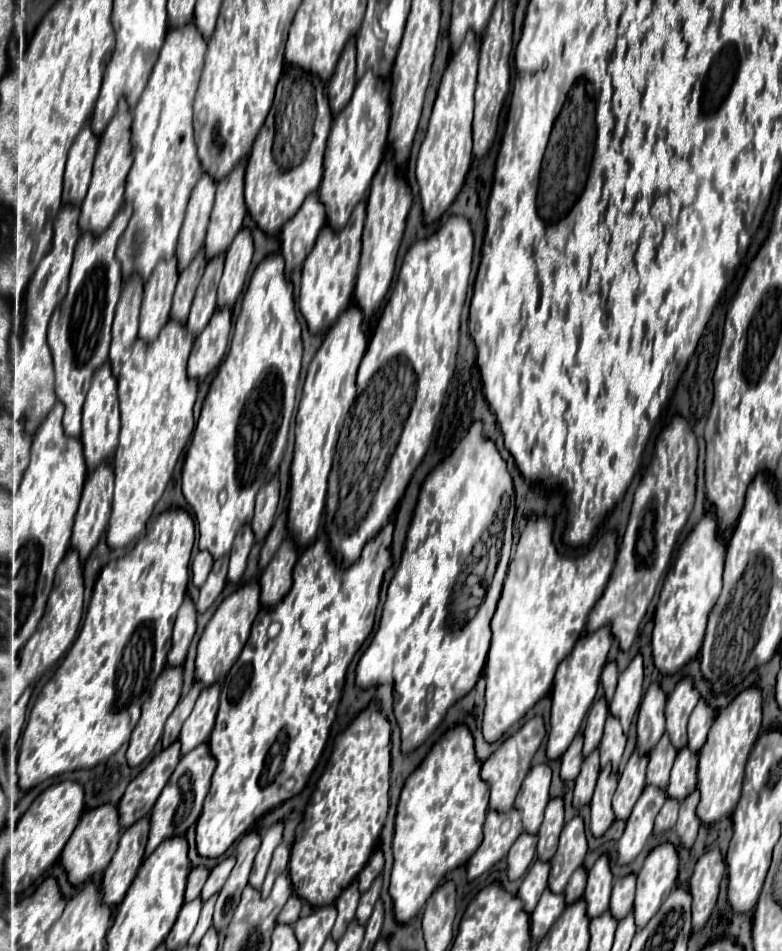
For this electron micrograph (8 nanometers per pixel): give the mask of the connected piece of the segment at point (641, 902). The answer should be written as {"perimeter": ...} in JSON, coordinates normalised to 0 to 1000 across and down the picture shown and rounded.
{"perimeter":[[[850,884],[835,891],[822,912],[815,920],[815,939],[812,939],[812,973],[820,977],[840,960],[848,945],[866,933],[866,914],[868,899],[863,891]]]}

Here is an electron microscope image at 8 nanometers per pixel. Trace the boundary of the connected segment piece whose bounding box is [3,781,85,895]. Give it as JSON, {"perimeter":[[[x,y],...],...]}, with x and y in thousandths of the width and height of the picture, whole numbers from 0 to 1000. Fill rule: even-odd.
{"perimeter":[[[98,821],[70,823],[37,846],[9,884],[12,895],[6,901],[4,935],[12,941],[24,941],[37,935],[75,903],[86,882],[106,857],[107,849],[107,831]]]}

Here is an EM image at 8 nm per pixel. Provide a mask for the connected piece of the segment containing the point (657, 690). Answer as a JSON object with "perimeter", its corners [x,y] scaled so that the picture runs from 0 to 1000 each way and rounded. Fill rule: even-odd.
{"perimeter":[[[832,718],[815,750],[815,788],[822,792],[830,792],[850,769],[850,737],[853,731],[848,725],[840,718]]]}

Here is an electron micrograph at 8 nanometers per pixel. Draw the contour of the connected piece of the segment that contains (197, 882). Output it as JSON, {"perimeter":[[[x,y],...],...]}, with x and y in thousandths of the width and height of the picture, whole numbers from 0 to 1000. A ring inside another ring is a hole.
{"perimeter":[[[254,910],[254,912],[247,912],[247,914],[244,914],[244,918],[242,918],[242,922],[239,922],[237,947],[244,947],[244,945],[254,943],[257,933],[260,933],[260,928],[265,926],[265,920],[267,920],[267,916],[265,916],[260,910]]]}

